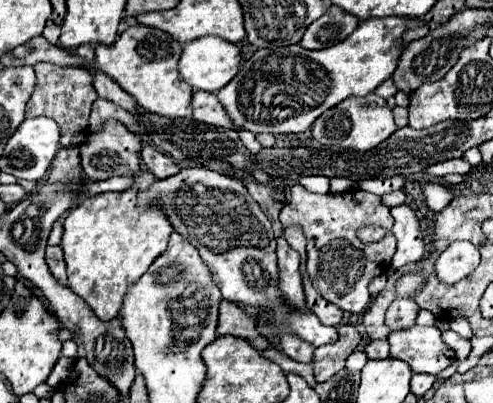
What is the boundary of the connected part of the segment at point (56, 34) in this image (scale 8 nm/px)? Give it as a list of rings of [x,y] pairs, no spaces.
[[[51,19],[46,23],[42,36],[52,45],[56,45],[61,35],[61,26],[56,25]]]

